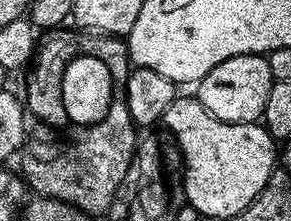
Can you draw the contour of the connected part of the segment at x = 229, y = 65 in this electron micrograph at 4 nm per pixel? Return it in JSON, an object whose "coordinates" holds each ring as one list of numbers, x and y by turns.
{"coordinates":[[236,55,215,65,215,69,201,79,195,95,216,119,228,123,255,123,261,119,267,105,267,93,271,93,274,82,271,65,265,55]]}

